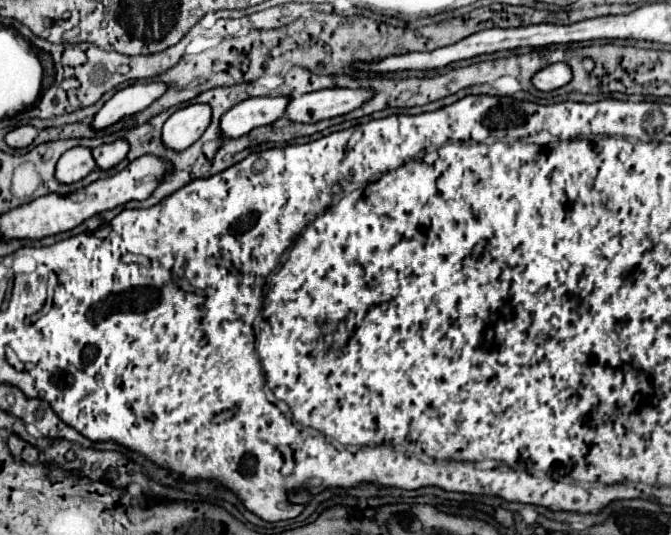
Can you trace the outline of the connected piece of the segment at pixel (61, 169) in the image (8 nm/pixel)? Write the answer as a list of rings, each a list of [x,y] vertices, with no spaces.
[[[75,147],[75,149],[69,149],[67,153],[63,153],[61,159],[57,161],[55,179],[59,183],[71,185],[71,183],[87,177],[93,169],[95,169],[95,161],[91,157],[91,151],[85,147]]]

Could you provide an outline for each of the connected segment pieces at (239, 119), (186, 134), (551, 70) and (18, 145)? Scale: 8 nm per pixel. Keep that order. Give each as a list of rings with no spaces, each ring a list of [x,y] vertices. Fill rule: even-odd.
[[[251,97],[231,107],[221,119],[225,139],[239,139],[255,127],[271,125],[285,115],[289,97]]]
[[[189,105],[175,111],[163,125],[163,145],[171,147],[171,151],[185,151],[191,147],[211,123],[209,105]]]
[[[553,63],[531,77],[531,83],[539,91],[553,91],[571,81],[571,69],[565,63]]]
[[[25,125],[25,127],[17,127],[17,129],[9,131],[5,135],[5,141],[13,149],[23,149],[23,147],[29,147],[35,137],[37,137],[37,129],[31,125]]]

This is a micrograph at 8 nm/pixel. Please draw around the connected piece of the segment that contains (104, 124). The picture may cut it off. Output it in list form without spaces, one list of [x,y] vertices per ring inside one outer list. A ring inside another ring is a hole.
[[[133,83],[121,91],[117,91],[103,107],[101,111],[91,119],[89,127],[93,131],[103,131],[123,117],[135,115],[143,109],[147,109],[155,99],[159,99],[167,91],[165,83]]]

